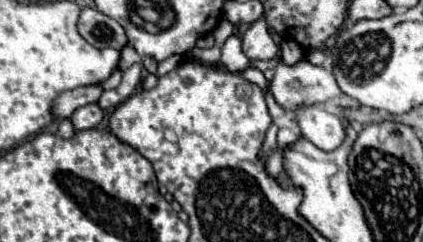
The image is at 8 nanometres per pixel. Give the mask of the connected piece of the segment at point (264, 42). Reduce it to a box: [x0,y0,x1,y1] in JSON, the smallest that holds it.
[241,18,279,60]

